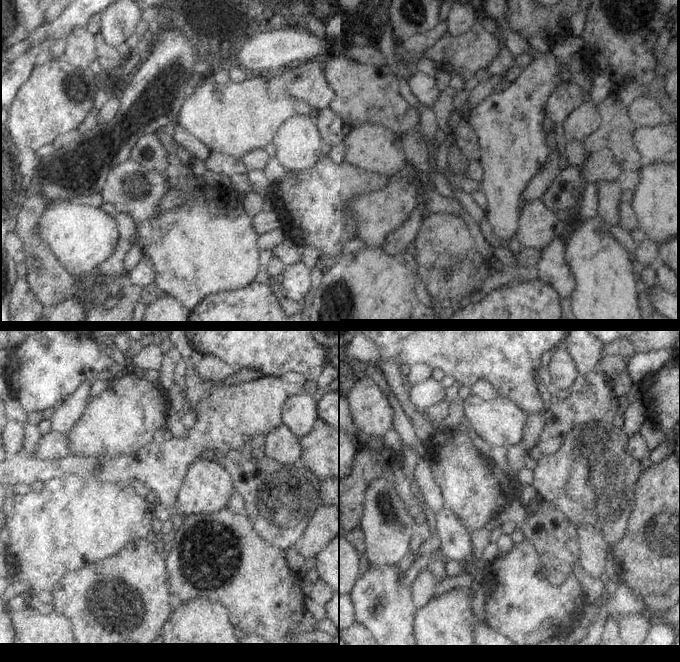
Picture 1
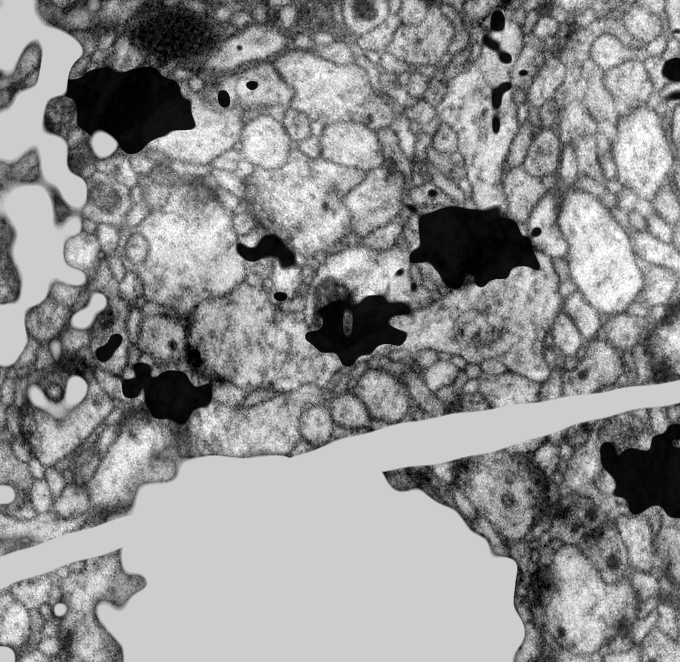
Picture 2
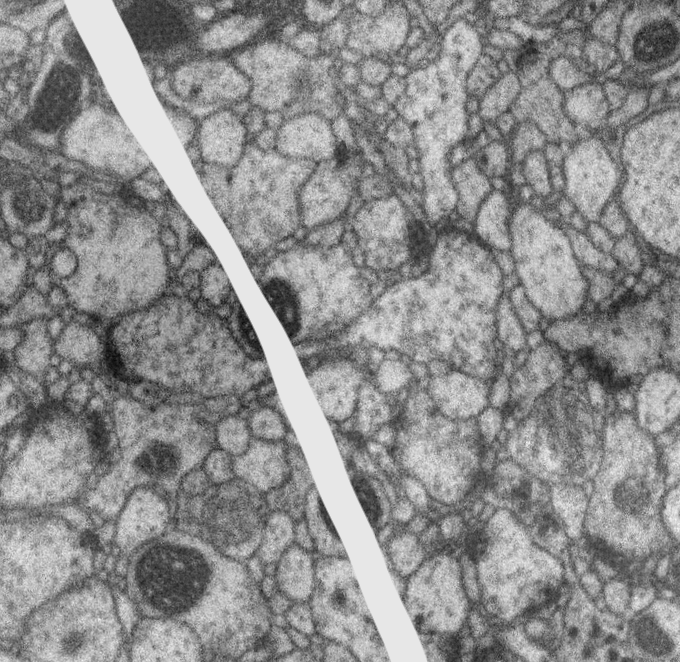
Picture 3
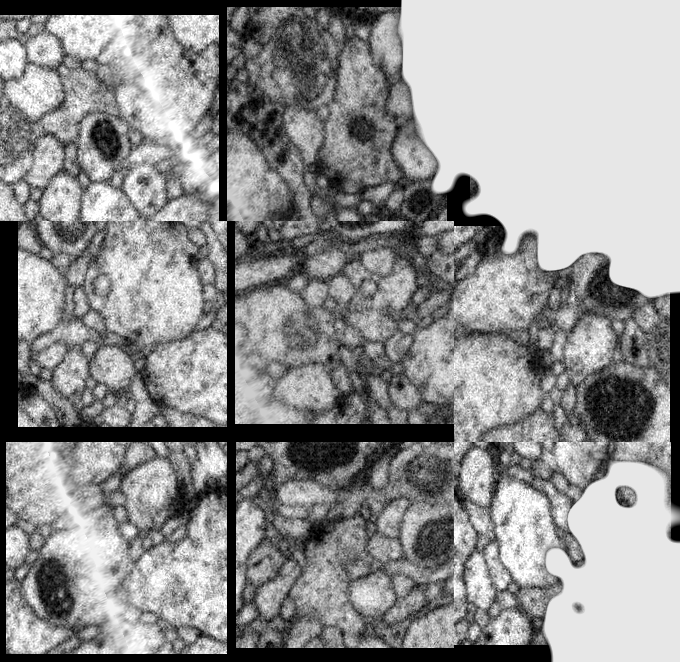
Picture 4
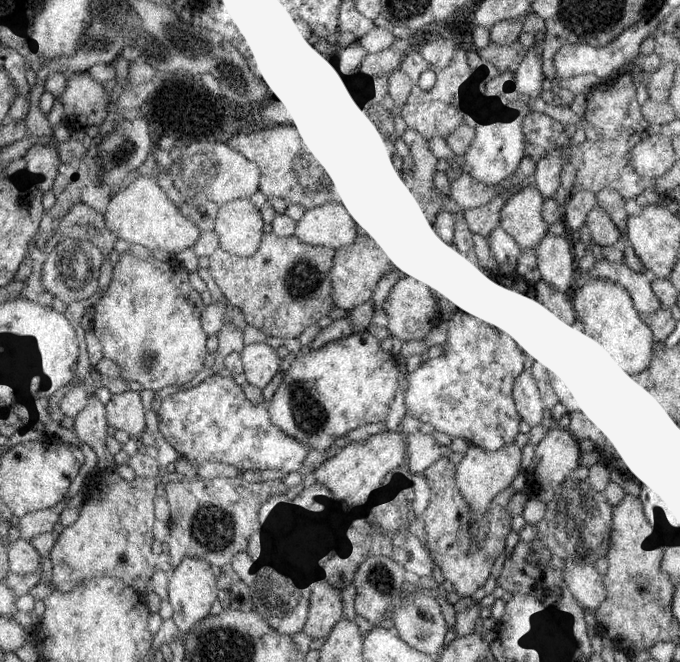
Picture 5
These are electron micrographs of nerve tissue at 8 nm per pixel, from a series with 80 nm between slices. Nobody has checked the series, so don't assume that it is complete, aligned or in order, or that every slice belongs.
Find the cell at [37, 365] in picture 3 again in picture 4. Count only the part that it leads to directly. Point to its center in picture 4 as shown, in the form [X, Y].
[69, 378]

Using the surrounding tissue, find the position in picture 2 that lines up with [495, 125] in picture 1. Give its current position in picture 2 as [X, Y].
[465, 104]

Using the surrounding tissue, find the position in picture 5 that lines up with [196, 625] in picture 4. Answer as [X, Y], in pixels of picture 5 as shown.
[466, 438]

